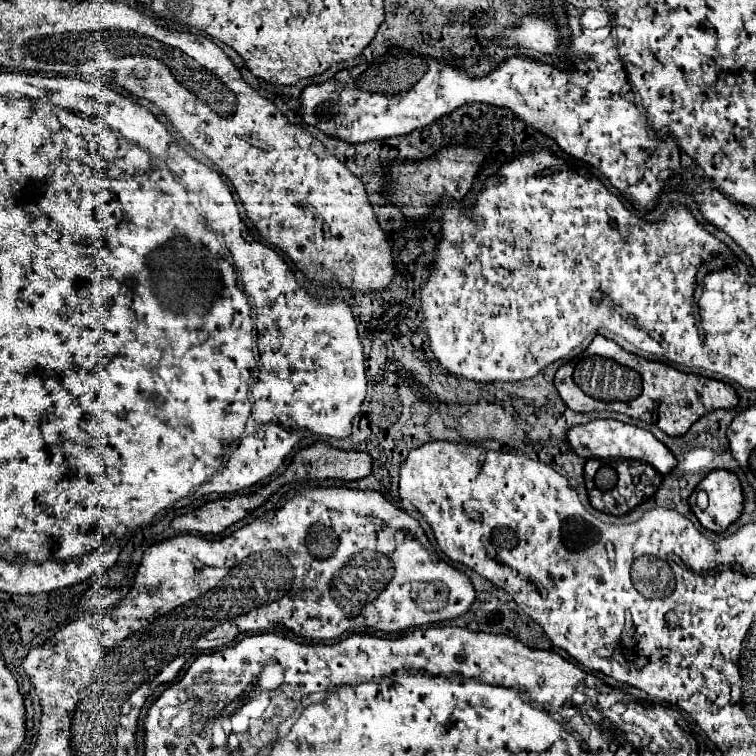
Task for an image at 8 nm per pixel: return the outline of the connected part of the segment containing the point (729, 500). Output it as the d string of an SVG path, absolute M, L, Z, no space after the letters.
M729 470L709 472L695 490L705 490L709 494L709 506L705 512L695 514L703 528L713 532L723 532L731 522L735 522L743 510L743 492L739 478Z

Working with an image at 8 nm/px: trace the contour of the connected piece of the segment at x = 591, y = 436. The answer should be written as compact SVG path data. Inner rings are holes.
M591 420L587 424L571 426L567 430L567 442L579 458L633 458L651 464L661 474L671 472L671 468L675 466L675 458L671 456L667 446L661 444L649 430L623 424L619 420Z

